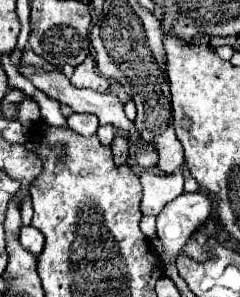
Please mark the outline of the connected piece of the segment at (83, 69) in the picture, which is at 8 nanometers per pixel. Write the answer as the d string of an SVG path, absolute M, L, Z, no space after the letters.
M88 56L88 58L74 70L74 76L70 78L70 82L72 82L76 88L90 88L90 90L96 90L96 92L106 92L106 90L108 90L108 80L98 74L92 56Z

